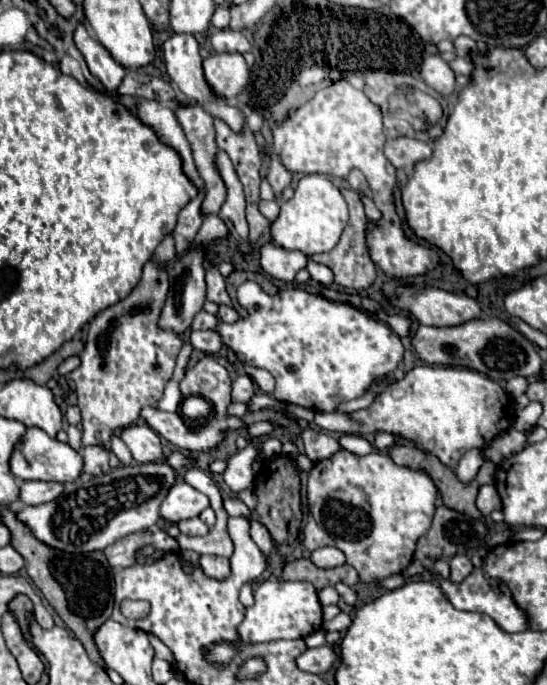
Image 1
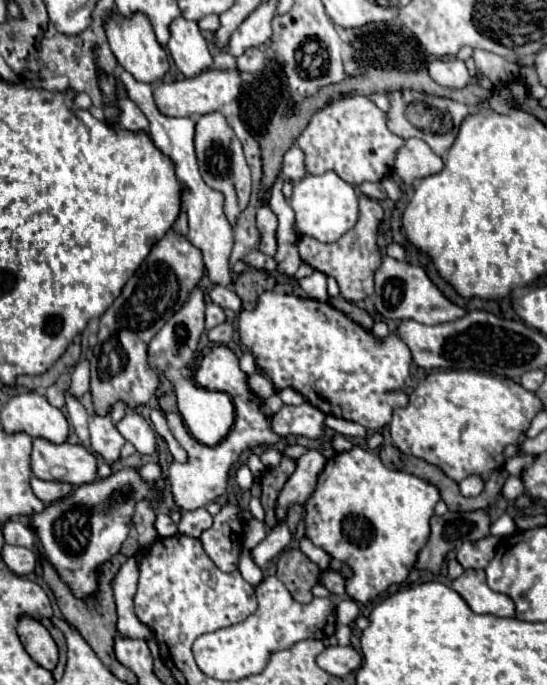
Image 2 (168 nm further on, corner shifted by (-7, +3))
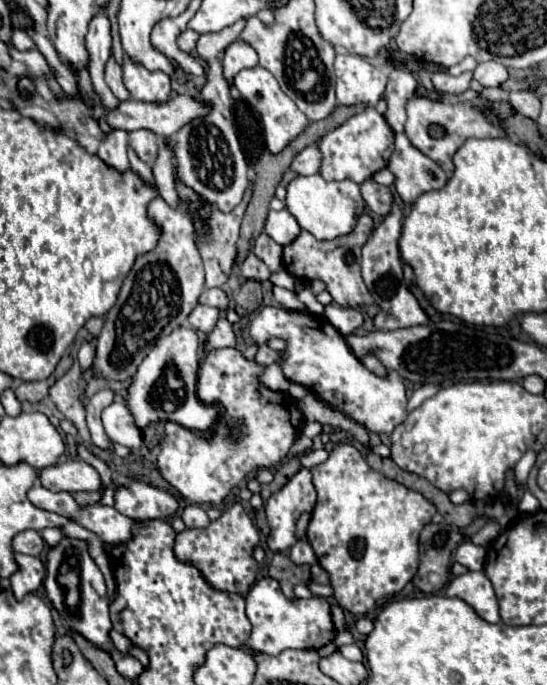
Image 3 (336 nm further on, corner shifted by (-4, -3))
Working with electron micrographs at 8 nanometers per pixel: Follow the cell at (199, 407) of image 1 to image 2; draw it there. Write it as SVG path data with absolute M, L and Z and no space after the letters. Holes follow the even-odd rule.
M194 289L184 307L174 317L170 317L168 323L160 329L160 333L150 341L148 363L172 383L178 401L178 411L184 417L184 423L190 429L190 433L204 445L216 445L228 435L234 423L234 405L226 393L202 389L192 381L190 365L196 359L196 349L202 333L204 333L204 293L200 289Z

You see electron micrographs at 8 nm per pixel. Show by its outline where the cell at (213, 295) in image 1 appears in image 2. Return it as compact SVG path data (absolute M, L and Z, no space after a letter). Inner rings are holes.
M122 71L118 75L118 81L124 85L126 89L126 97L130 101L134 101L138 105L138 109L148 117L150 121L150 137L152 143L156 145L156 149L160 149L174 165L176 171L176 179L182 185L182 205L188 213L188 239L192 245L196 245L202 251L204 257L204 265L206 265L206 273L210 277L212 283L216 285L224 285L228 287L232 281L230 275L230 265L228 265L228 257L232 251L232 227L222 211L224 205L224 195L208 185L204 185L200 173L198 173L198 165L196 165L196 153L194 153L194 121L188 117L176 119L176 117L164 117L158 109L156 103L152 101L152 87L144 85L140 81L136 81L130 73Z

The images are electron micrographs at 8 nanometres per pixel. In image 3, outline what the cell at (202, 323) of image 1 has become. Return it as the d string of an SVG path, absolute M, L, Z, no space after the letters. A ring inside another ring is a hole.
M197 305L191 315L189 315L189 323L193 329L201 331L201 333L209 333L213 331L213 327L217 325L217 319L221 317L219 309L215 307L205 307L205 305Z

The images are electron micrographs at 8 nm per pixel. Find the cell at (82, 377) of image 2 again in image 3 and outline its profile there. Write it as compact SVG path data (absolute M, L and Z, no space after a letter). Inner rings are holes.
M95 339L91 343L83 343L81 349L79 349L79 365L81 365L81 371L87 371L91 365L93 365L93 353L95 353Z

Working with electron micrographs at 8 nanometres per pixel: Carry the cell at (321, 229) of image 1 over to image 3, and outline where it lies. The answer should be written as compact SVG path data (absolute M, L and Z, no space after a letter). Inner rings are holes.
M319 173L309 177L295 177L287 185L287 211L297 219L299 227L309 231L315 239L329 241L341 235L347 235L357 219L359 213L365 209L363 197L359 193L359 185L345 179L345 181L325 181Z

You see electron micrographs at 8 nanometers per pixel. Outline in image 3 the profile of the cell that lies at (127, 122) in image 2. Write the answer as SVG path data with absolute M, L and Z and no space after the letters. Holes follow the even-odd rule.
M131 131L129 147L139 155L141 161L153 163L157 155L157 135L153 135L153 131Z

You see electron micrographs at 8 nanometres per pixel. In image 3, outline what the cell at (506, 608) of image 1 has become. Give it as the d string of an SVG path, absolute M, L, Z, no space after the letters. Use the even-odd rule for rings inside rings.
M467 571L465 575L455 577L445 593L447 597L459 597L469 603L481 619L489 623L501 621L493 587L483 571Z

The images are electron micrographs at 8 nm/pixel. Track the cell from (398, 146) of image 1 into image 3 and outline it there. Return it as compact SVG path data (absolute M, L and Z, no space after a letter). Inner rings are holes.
M405 133L395 135L395 151L387 167L395 175L395 189L405 203L413 203L421 193L441 189L447 183L445 171L417 151Z

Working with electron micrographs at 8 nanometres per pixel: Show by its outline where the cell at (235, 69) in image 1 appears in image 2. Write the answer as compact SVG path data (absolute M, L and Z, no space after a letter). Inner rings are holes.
M208 71L192 79L180 79L174 83L160 83L154 89L154 101L162 115L168 117L194 117L194 115L206 115L218 111L222 105L234 101L240 93L240 75L238 71Z

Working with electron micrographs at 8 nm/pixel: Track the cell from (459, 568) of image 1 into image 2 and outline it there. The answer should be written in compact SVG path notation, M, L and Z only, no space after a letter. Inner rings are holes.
M488 535L480 541L466 541L460 549L458 549L458 561L464 569L484 569L492 557L494 557L494 547L496 547L498 539Z

